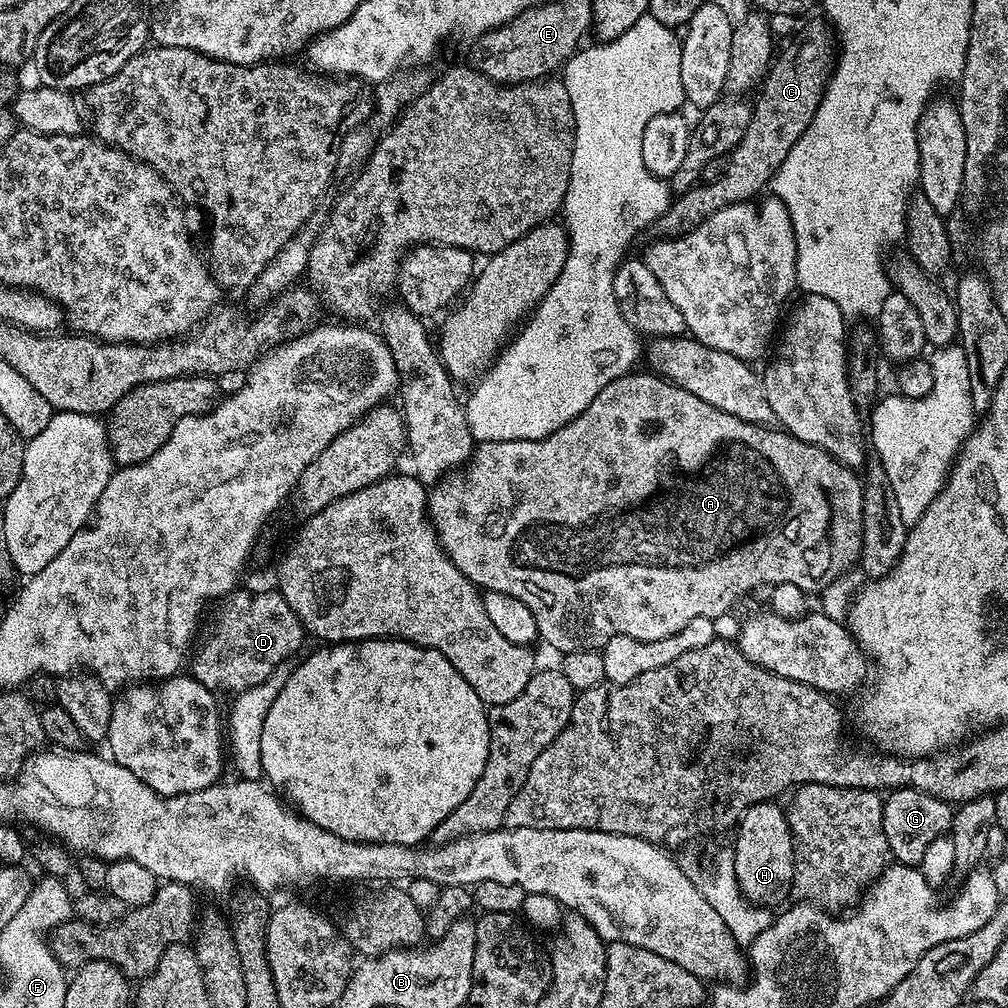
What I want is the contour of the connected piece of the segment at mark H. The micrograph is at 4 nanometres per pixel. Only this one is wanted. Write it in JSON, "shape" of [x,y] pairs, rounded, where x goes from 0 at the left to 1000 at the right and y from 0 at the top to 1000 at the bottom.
{"shape":[[[759,796],[756,798],[743,798],[742,803],[739,804],[737,810],[734,811],[732,814],[732,820],[729,822],[730,825],[730,841],[725,842],[726,854],[728,855],[728,867],[730,868],[730,874],[734,880],[734,886],[737,887],[738,892],[743,893],[745,897],[751,899],[767,899],[766,897],[777,898],[778,892],[784,889],[786,885],[786,872],[788,871],[788,843],[790,842],[790,837],[786,834],[786,824],[782,818],[782,812],[777,801],[773,802],[773,797],[770,796]]]}

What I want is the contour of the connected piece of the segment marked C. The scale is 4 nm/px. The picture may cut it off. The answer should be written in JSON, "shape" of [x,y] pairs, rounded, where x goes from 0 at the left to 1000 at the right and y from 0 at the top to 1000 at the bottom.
{"shape":[[[813,24],[800,25],[794,37],[775,56],[773,53],[767,59],[762,74],[753,84],[754,96],[746,103],[744,125],[740,125],[736,141],[732,141],[730,148],[724,152],[724,158],[713,176],[691,182],[666,199],[661,210],[649,221],[656,235],[680,234],[712,208],[753,195],[757,187],[759,189],[776,161],[780,161],[780,153],[784,153],[804,125],[817,96],[817,88],[827,66],[827,40],[822,29],[818,28]]]}

